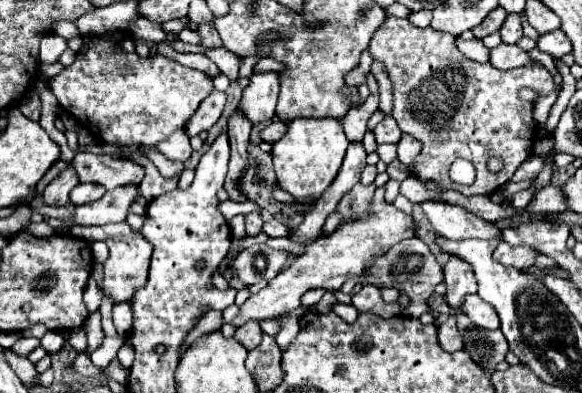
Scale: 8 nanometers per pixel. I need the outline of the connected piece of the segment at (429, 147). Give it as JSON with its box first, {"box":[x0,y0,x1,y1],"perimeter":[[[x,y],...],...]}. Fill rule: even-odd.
{"box":[367,16,557,196],"perimeter":[[[385,16],[385,22],[373,34],[367,50],[374,59],[381,60],[385,64],[385,70],[389,72],[389,78],[393,82],[393,114],[391,116],[397,120],[403,132],[411,134],[423,144],[423,150],[415,158],[417,174],[423,180],[435,180],[441,188],[453,188],[465,196],[493,194],[505,182],[509,182],[515,170],[519,168],[519,164],[531,156],[533,136],[537,130],[537,124],[533,120],[535,100],[533,102],[521,100],[519,90],[531,88],[535,90],[537,98],[543,98],[557,88],[557,84],[553,82],[553,74],[541,62],[531,62],[531,64],[511,68],[511,70],[499,70],[491,62],[481,64],[481,62],[465,58],[455,46],[453,34],[437,32],[431,26],[417,28],[409,20],[393,18],[393,16]],[[455,158],[467,158],[475,166],[477,176],[471,186],[455,184],[449,178],[449,168]],[[491,158],[497,158],[503,162],[503,168],[499,172],[491,172],[487,168],[487,162]]]}

